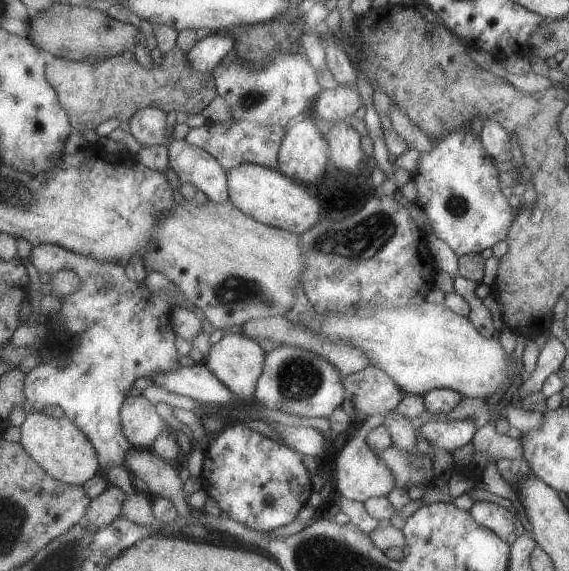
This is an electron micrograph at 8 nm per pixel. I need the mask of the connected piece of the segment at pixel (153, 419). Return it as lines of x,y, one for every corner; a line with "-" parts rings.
143,394
130,396
123,408
124,430
135,446
150,448
166,430
168,424
160,416
156,403

